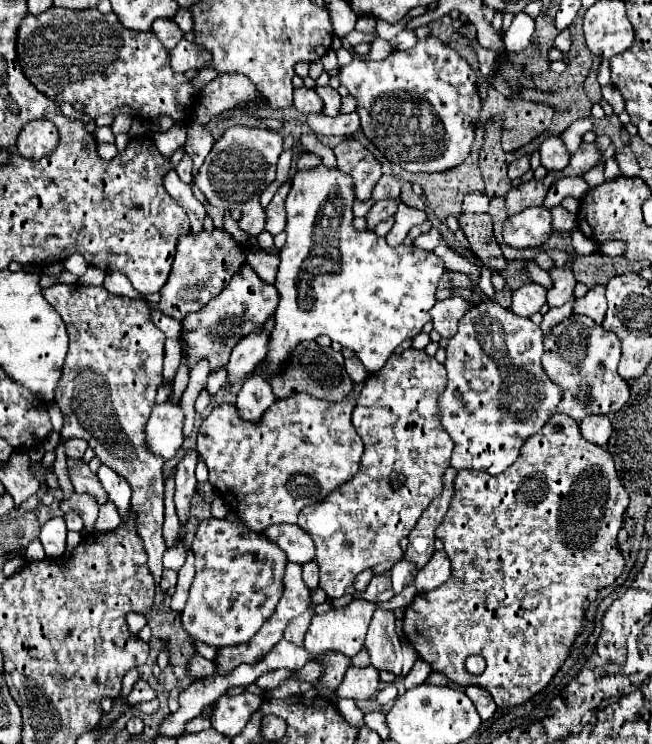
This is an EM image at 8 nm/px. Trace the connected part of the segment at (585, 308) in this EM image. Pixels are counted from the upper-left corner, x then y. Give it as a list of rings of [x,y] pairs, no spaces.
[[[593,287],[593,289],[589,289],[583,297],[579,297],[575,301],[575,307],[573,307],[573,313],[587,315],[587,317],[591,317],[597,323],[603,321],[605,311],[607,311],[605,287]]]

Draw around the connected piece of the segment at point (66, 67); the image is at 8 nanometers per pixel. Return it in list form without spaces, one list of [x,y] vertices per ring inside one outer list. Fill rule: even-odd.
[[[51,7],[41,15],[27,15],[19,25],[19,47],[17,55],[23,67],[23,73],[31,83],[45,93],[47,97],[61,101],[81,101],[85,103],[85,113],[89,117],[99,117],[103,113],[109,113],[117,105],[129,105],[133,107],[141,119],[153,119],[161,113],[167,113],[173,117],[173,121],[189,121],[191,105],[193,105],[193,87],[187,81],[185,75],[173,73],[169,67],[169,53],[159,43],[159,39],[151,33],[139,33],[139,31],[127,31],[119,19],[109,13],[103,15],[97,9],[85,9],[85,11],[73,11],[73,9],[59,9]]]

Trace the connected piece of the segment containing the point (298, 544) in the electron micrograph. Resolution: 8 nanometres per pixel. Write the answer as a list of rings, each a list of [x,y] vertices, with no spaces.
[[[271,525],[263,533],[287,553],[289,561],[303,565],[315,559],[313,539],[299,525]]]

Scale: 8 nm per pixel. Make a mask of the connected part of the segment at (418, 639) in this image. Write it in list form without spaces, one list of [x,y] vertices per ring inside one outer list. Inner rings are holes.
[[[555,413],[543,425],[543,429],[539,433],[531,435],[527,439],[527,443],[523,443],[519,459],[505,473],[491,477],[483,471],[459,471],[457,479],[455,479],[455,495],[451,499],[451,507],[435,531],[437,539],[443,541],[445,553],[451,559],[453,577],[433,591],[421,593],[419,597],[415,595],[413,603],[405,609],[405,617],[403,617],[405,635],[413,643],[419,657],[423,661],[427,661],[433,667],[433,671],[445,673],[453,683],[479,685],[479,687],[487,689],[491,693],[493,701],[497,703],[497,707],[511,707],[511,705],[525,703],[535,693],[545,689],[547,683],[551,681],[551,677],[563,665],[565,657],[569,655],[569,649],[571,649],[575,637],[581,633],[583,613],[585,613],[583,603],[587,601],[589,591],[597,591],[597,589],[611,585],[623,571],[625,561],[623,561],[621,551],[617,549],[617,533],[623,525],[623,513],[625,513],[627,505],[629,505],[629,495],[627,495],[623,483],[619,481],[611,453],[595,443],[587,443],[587,439],[583,439],[583,435],[579,431],[579,423],[575,423],[575,419],[571,419],[569,415],[561,415],[561,413]],[[469,655],[481,655],[487,661],[487,667],[481,675],[471,675],[465,669],[465,659]]]

